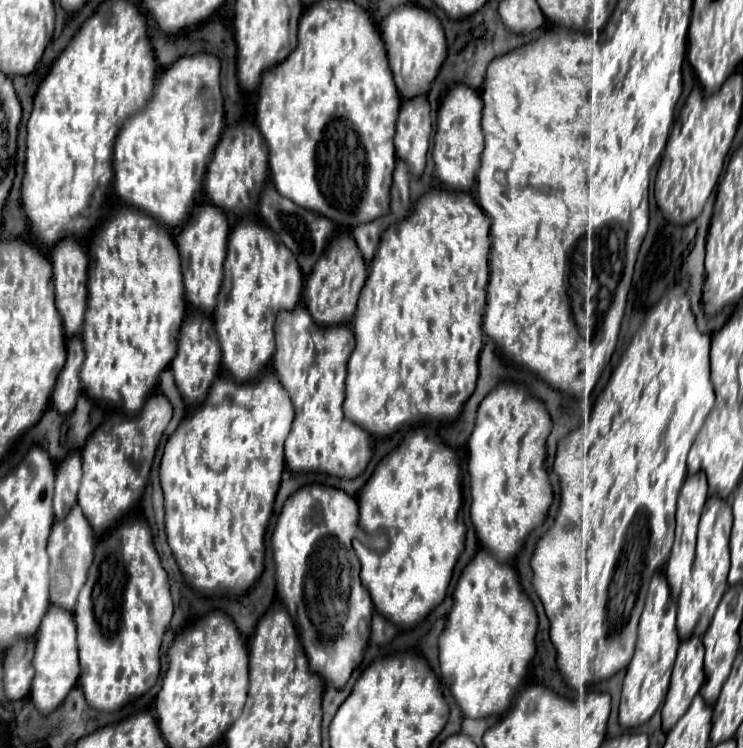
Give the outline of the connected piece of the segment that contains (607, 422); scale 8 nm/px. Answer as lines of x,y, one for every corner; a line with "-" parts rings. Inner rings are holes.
676,284
648,312
644,324
640,326
640,330
632,338
628,350
624,352
620,364
612,372
606,390
602,392
596,406
592,408
592,416
588,420
588,424
574,430
570,436
566,436
558,444
558,452
556,452
556,460
554,460
554,472
560,478
562,502
560,502
560,510
558,510
554,526
540,538
530,566
532,566
532,572
534,572
534,578
532,578
534,590
536,590
538,598
542,600
544,612
550,620
550,640
556,648
558,670
560,670
564,682
574,690
578,690
580,686
600,682
600,680
608,680
616,672
624,670
626,664
630,664
630,656
634,656
634,644
636,644
636,636
638,636
638,620
640,620
640,614
642,614
642,608
644,608
650,576
654,576
654,572
658,568
664,568
666,560
670,558
670,548
672,548
672,542
674,542
674,526
676,526
676,522
674,522
676,500
678,500
680,488
682,488
682,484
688,476
686,456
688,456
688,450
694,444
694,440
696,440
706,416
710,414
710,410
714,406
714,400
716,400
714,388
712,388
712,382
710,382
710,356
708,354
710,354
710,336
702,334
696,326
694,314
690,310
688,286
686,284

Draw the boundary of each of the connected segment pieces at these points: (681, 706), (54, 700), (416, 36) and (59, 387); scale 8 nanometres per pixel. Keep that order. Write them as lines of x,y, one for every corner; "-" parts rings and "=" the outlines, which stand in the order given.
698,636
684,640
678,650
666,702
662,706
664,732
668,732
686,714
686,708
690,708
690,700
694,700
694,696
698,694
704,682
702,662
704,662
702,640
=
50,606
48,614
42,620
42,626
36,636
36,656
34,656
36,676
32,682
30,700
42,716
52,714
68,696
68,692
78,684
80,666
78,666
78,648
76,648
76,624
70,612
=
418,6
396,8
382,22
382,40
386,44
390,70
394,74
394,82
400,98
412,100
428,94
432,88
432,82
436,80
446,60
446,38
444,38
440,20
=
70,338
66,346
68,346
68,358
52,394
52,406
60,414
72,414
76,408
76,400
82,394
80,384
80,366
84,362
82,338

